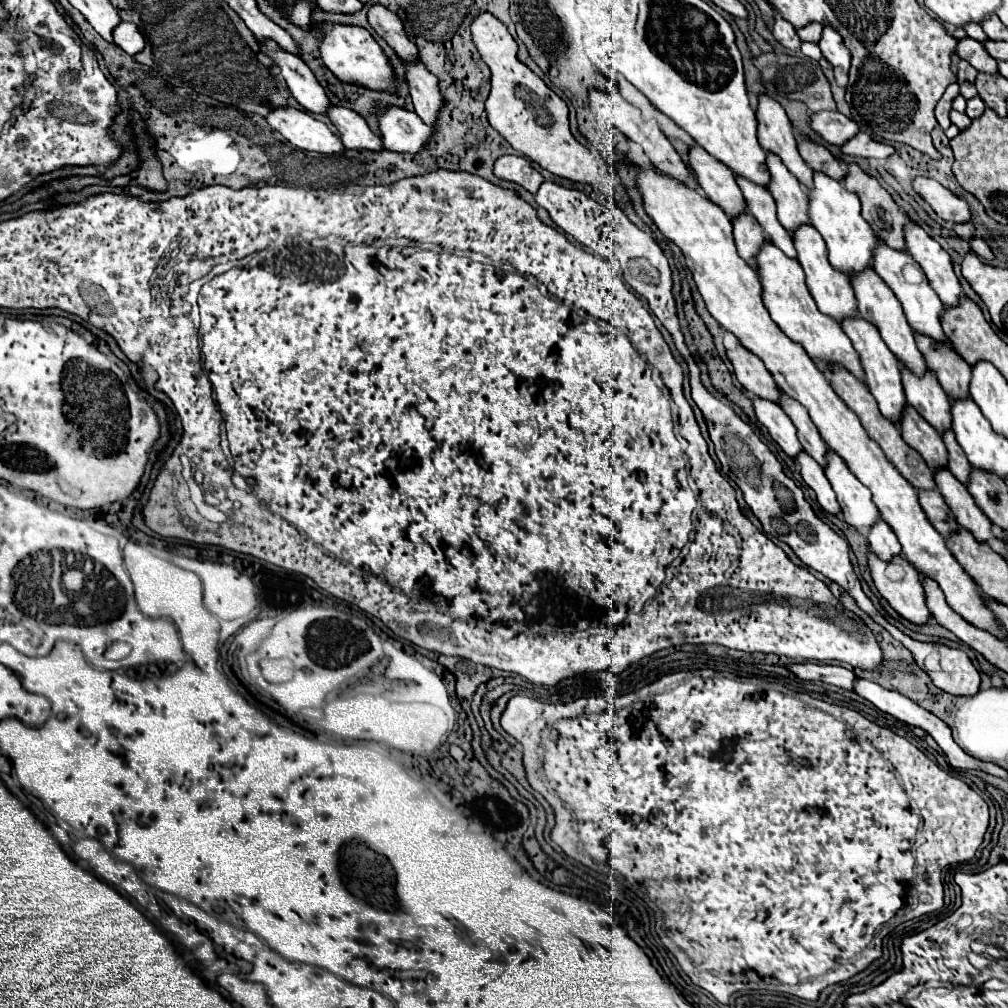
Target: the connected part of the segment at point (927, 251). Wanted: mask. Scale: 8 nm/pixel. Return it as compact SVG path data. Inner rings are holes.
M908 222L904 232L906 232L908 252L924 270L932 290L936 290L944 306L956 308L956 304L960 304L964 294L952 270L952 262L946 250L934 238L930 238L922 228L918 228L914 222Z

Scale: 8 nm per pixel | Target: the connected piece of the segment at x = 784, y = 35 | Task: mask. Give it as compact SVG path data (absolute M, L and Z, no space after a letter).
M774 10L774 16L776 16L776 24L774 24L774 28L772 28L774 38L776 38L784 48L798 52L802 42L800 42L800 38L798 38L796 30L794 30L794 28L792 28L792 26L778 14L778 10Z

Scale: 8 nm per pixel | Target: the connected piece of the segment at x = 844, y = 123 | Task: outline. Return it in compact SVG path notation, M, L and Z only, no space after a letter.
M826 110L810 116L810 128L822 140L834 146L842 146L858 132L858 126L854 120L850 120L848 116L840 112L826 112Z

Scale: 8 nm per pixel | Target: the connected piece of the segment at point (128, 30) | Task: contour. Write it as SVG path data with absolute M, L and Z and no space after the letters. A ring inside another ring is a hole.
M122 22L120 28L114 30L114 40L130 56L136 56L144 50L144 36L132 22Z

